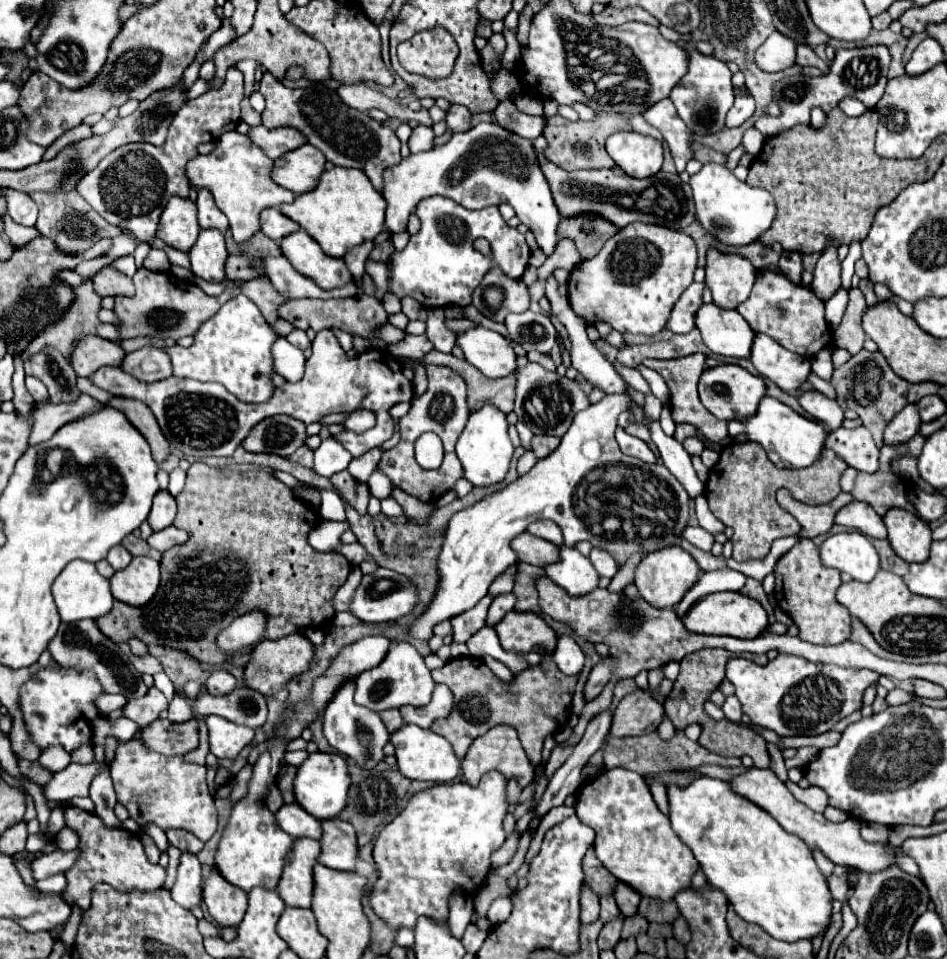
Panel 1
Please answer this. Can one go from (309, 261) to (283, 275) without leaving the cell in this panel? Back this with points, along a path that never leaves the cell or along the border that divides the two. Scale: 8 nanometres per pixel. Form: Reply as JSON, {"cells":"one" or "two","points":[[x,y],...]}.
{"cells":"two","points":[[282,256],[285,256],[291,262],[291,265],[293,265],[294,270],[298,271],[298,274],[314,279],[314,282],[321,287]]}

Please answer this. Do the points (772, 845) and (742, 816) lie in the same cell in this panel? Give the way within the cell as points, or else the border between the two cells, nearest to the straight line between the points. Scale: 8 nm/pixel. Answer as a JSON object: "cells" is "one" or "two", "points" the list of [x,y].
{"cells":"one","points":[[759,827]]}

